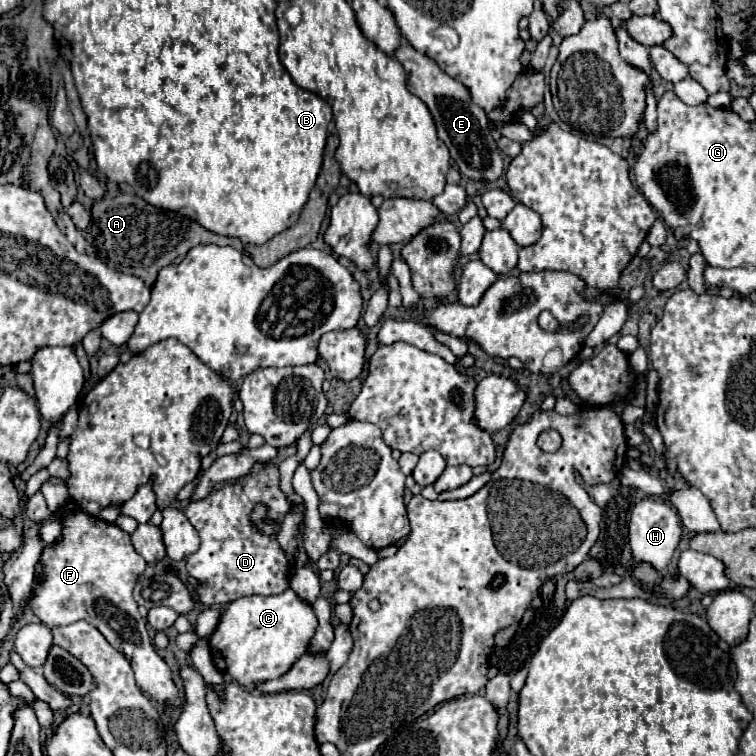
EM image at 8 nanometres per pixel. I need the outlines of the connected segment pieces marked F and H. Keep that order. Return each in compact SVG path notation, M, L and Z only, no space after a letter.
M72 501L58 517L64 519L64 533L60 541L44 549L36 567L46 571L46 579L32 587L32 613L48 627L70 625L80 619L88 621L130 661L136 683L146 695L164 705L178 705L178 687L172 681L170 667L152 649L146 619L138 613L138 605L132 597L134 583L138 575L144 573L146 561L134 551L130 535L112 523L82 513Z
M644 497L634 505L630 513L630 523L628 523L628 541L636 561L646 561L656 569L666 569L680 543L680 535L682 535L680 517L668 501Z

